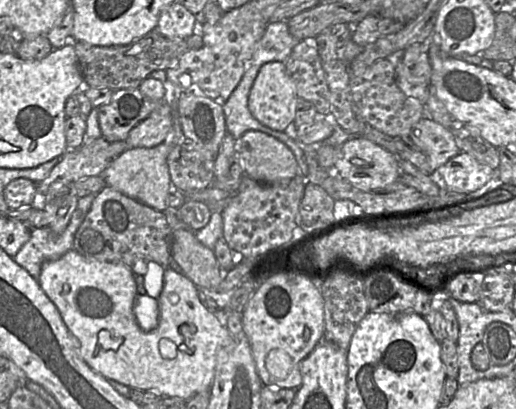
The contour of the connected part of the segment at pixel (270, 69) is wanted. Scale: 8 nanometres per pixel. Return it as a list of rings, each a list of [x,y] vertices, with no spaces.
[[[272,61],[260,68],[249,93],[248,107],[260,123],[283,132],[294,121],[296,99],[295,83],[285,62]]]

